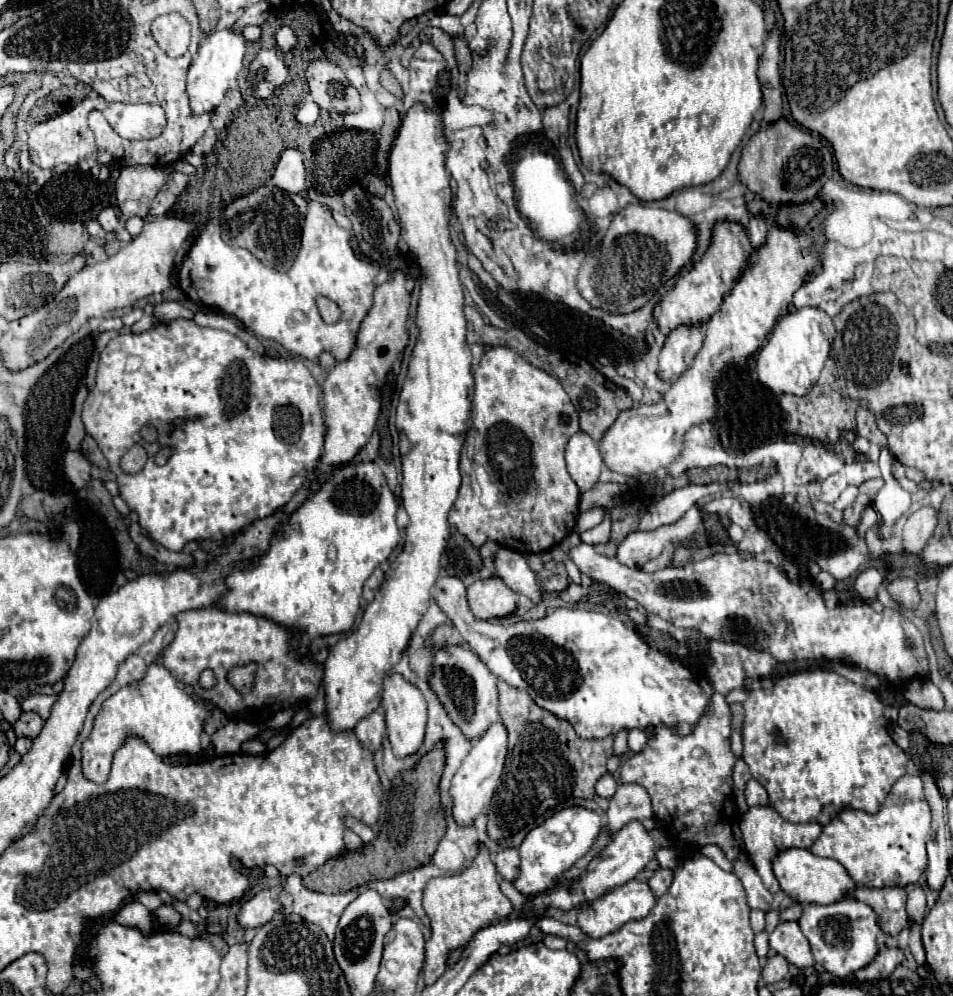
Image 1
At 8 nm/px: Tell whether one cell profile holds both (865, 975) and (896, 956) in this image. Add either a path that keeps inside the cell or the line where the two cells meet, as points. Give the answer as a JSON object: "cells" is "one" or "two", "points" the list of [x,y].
{"cells":"one","points":[[880,962]]}

